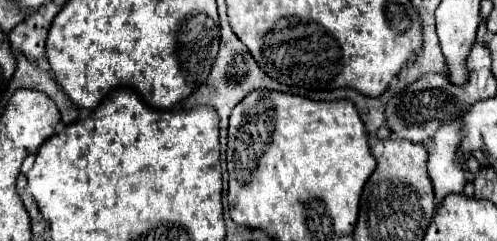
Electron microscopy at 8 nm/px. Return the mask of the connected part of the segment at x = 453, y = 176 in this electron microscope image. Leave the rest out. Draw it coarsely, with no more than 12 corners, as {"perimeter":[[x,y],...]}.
{"perimeter":[[460,121],[434,135],[428,173],[438,203],[462,193]]}

